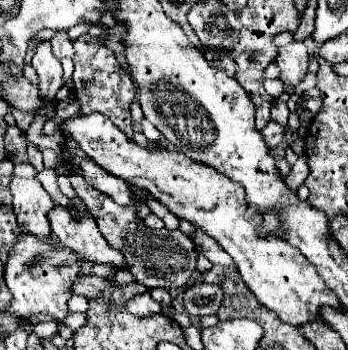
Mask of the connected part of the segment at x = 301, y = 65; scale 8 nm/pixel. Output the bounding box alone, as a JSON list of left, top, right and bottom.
[275,41,309,89]

